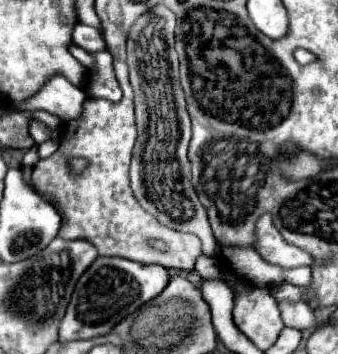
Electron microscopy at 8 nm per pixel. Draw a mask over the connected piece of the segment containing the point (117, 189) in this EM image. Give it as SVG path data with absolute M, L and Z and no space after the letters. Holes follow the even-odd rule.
M86 99L82 115L65 124L62 143L57 151L48 159L40 159L32 171L36 189L52 193L64 209L66 223L60 229L60 237L90 241L98 249L98 255L104 257L124 257L138 263L158 263L166 269L178 271L193 270L196 259L202 255L200 239L191 233L175 234L170 227L162 226L154 215L142 209L130 187L132 147L138 136L134 99L121 99L115 106L108 106L108 101ZM80 157L86 159L88 165L78 175L72 175L70 159ZM148 239L166 241L168 251L150 251Z

